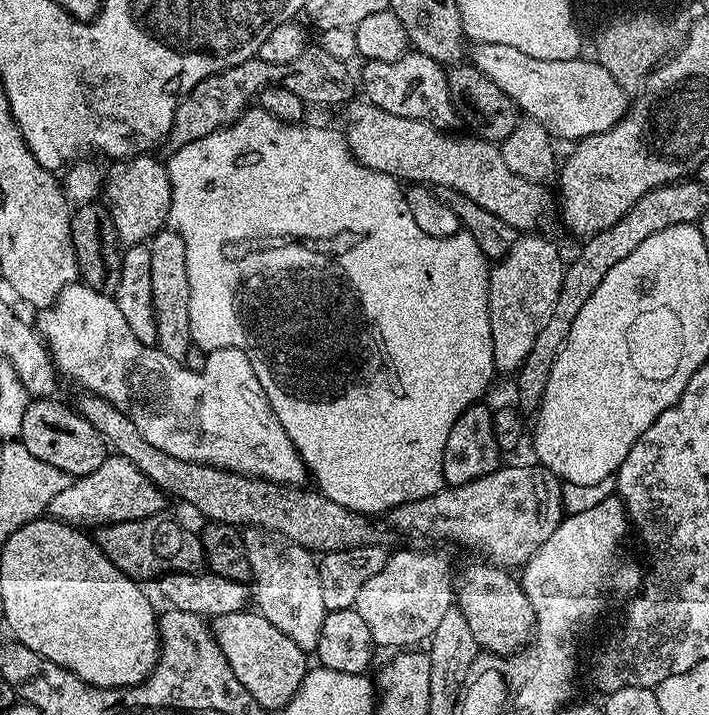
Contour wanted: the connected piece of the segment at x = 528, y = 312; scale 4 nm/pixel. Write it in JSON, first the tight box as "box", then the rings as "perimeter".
{"box":[486,235,566,374],"perimeter":[[[521,235],[508,249],[507,254],[491,265],[486,276],[486,303],[490,314],[490,334],[492,335],[492,366],[497,373],[512,374],[520,369],[526,354],[530,354],[530,346],[534,346],[534,338],[542,331],[542,326],[546,326],[546,318],[550,318],[550,310],[554,310],[558,290],[562,290],[566,260],[560,257],[554,241],[536,235]]]}

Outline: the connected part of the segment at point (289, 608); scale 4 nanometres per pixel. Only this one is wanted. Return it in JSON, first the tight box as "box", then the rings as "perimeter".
{"box":[242,527,325,654],"perimeter":[[[245,527],[242,535],[246,546],[246,558],[250,558],[252,567],[251,583],[254,585],[255,607],[260,615],[266,618],[266,622],[278,626],[278,630],[282,630],[282,634],[286,634],[286,638],[291,638],[305,654],[315,653],[318,646],[318,634],[322,634],[325,613],[322,602],[322,586],[318,582],[320,566],[317,557],[309,549],[290,542],[277,532],[265,532]]]}

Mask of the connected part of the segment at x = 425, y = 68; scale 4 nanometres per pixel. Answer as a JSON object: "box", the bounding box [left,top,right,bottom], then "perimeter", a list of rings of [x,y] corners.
{"box":[360,50,458,130],"perimeter":[[[409,50],[394,62],[369,60],[363,67],[364,73],[360,76],[361,82],[364,83],[363,95],[369,104],[386,110],[386,114],[394,114],[398,118],[427,120],[441,130],[451,129],[451,124],[458,120],[445,65],[435,61],[434,58]]]}

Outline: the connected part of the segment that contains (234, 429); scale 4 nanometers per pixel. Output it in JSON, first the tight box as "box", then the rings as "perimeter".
{"box":[34,282,309,486],"perimeter":[[[83,282],[67,284],[58,294],[58,298],[52,304],[52,307],[43,309],[37,316],[40,317],[34,320],[35,327],[38,329],[40,338],[44,341],[57,369],[63,375],[65,372],[70,379],[77,380],[84,387],[83,391],[85,393],[106,398],[118,410],[122,410],[122,414],[126,414],[130,418],[130,422],[134,422],[134,426],[138,426],[142,438],[146,442],[150,442],[150,446],[158,446],[158,450],[162,450],[174,458],[182,458],[195,464],[212,464],[215,468],[225,468],[227,472],[241,472],[244,476],[258,476],[265,480],[273,480],[279,484],[300,486],[309,479],[308,467],[305,466],[300,452],[294,446],[292,439],[286,434],[286,430],[282,430],[282,422],[278,422],[278,418],[266,398],[266,390],[262,390],[262,382],[258,382],[258,378],[254,374],[254,366],[250,366],[250,358],[242,350],[219,348],[207,353],[206,368],[201,373],[194,373],[186,368],[181,361],[170,358],[161,348],[138,342],[138,338],[134,338],[133,332],[130,331],[126,318],[122,318],[122,310],[118,310],[115,299],[112,296],[103,296],[98,290],[94,290]]]}

